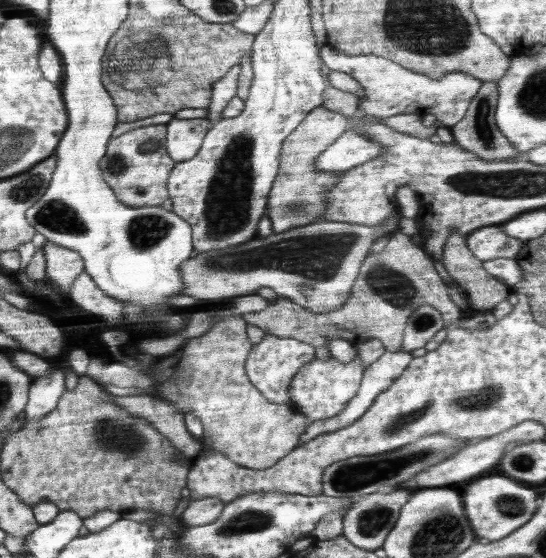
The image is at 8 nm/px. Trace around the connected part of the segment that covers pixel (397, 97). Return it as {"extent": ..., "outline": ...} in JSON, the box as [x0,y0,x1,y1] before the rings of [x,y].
{"extent":[320,48,482,128],"outline":[[[324,48],[321,50],[320,56],[330,70],[349,74],[356,82],[360,82],[360,86],[364,88],[366,94],[359,98],[360,112],[363,111],[364,114],[370,114],[380,119],[396,116],[396,114],[418,114],[419,117],[434,114],[444,127],[450,128],[464,118],[470,101],[480,90],[482,82],[464,72],[446,73],[442,78],[428,78],[426,74],[418,74],[388,58],[374,54],[350,55],[344,54],[342,50]]]}

